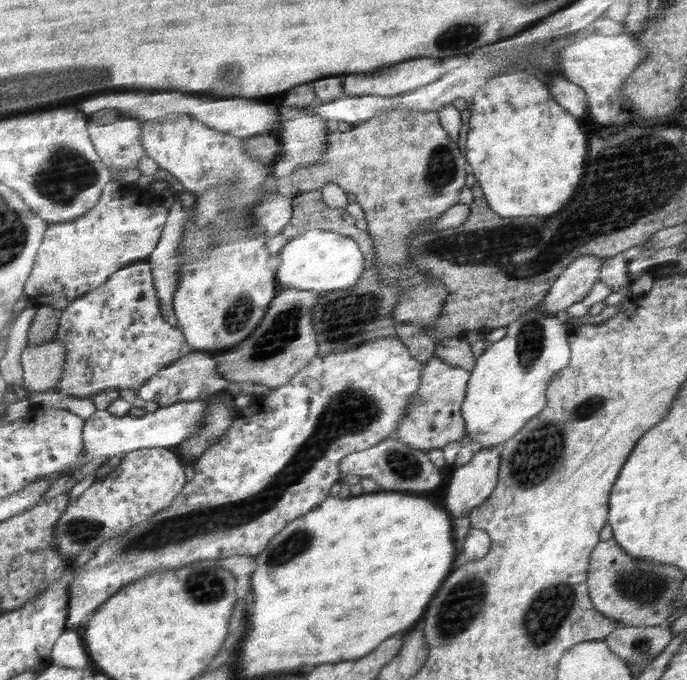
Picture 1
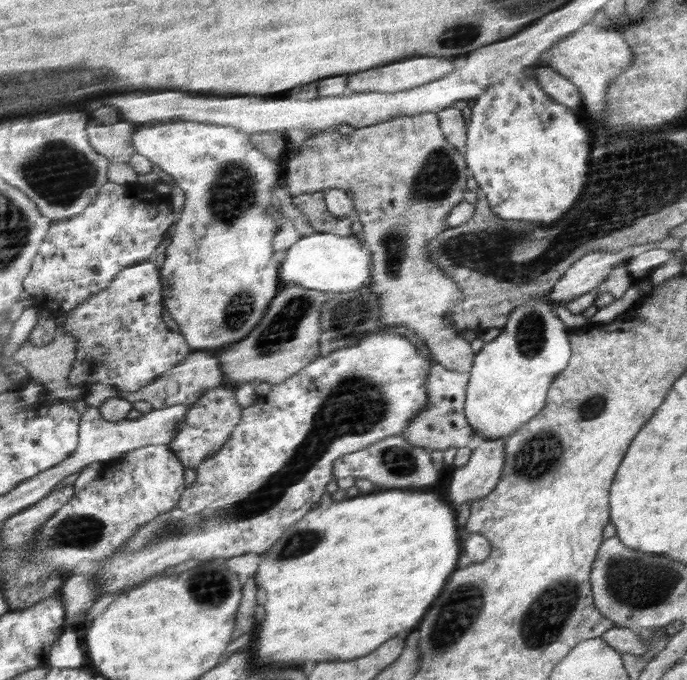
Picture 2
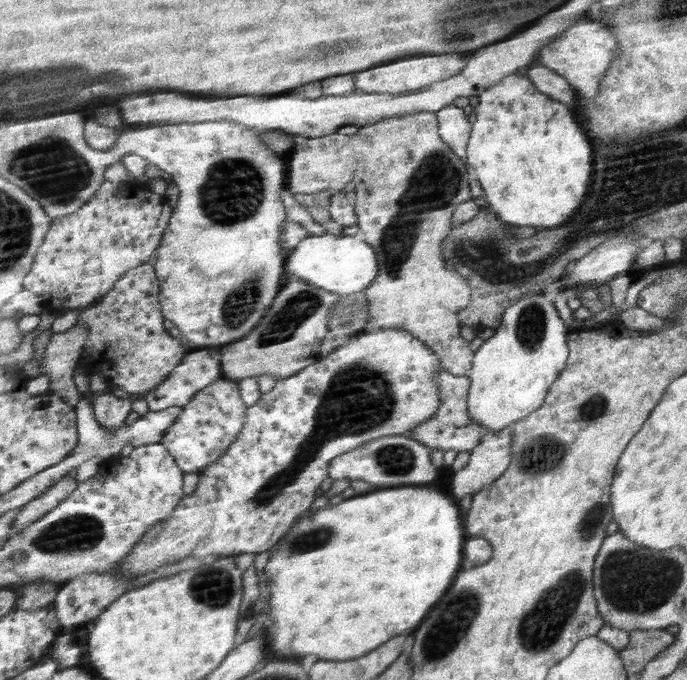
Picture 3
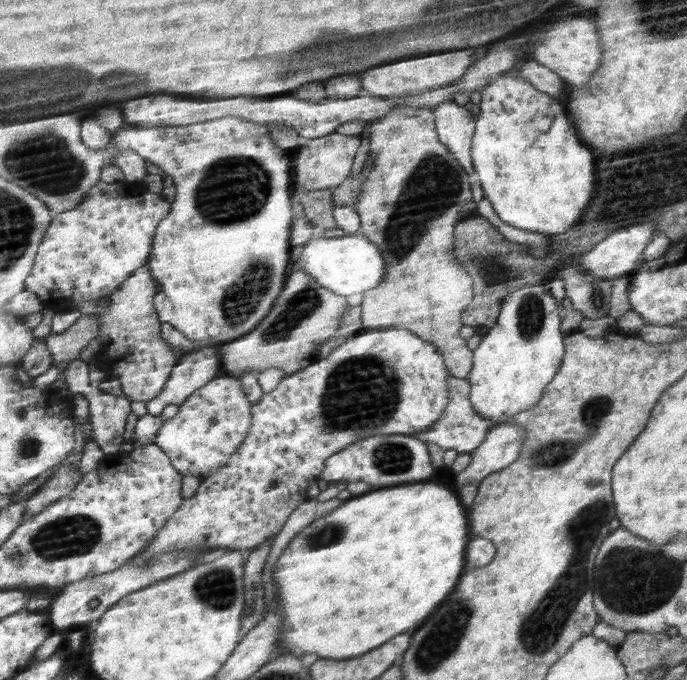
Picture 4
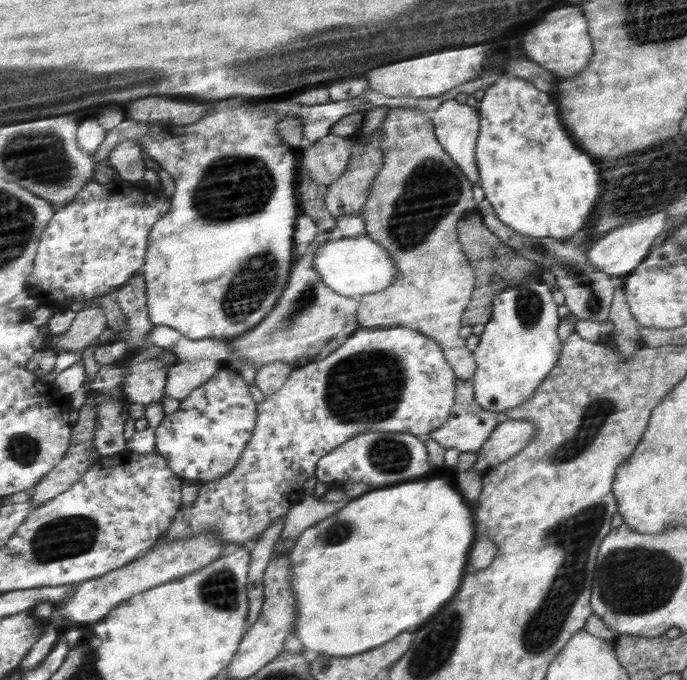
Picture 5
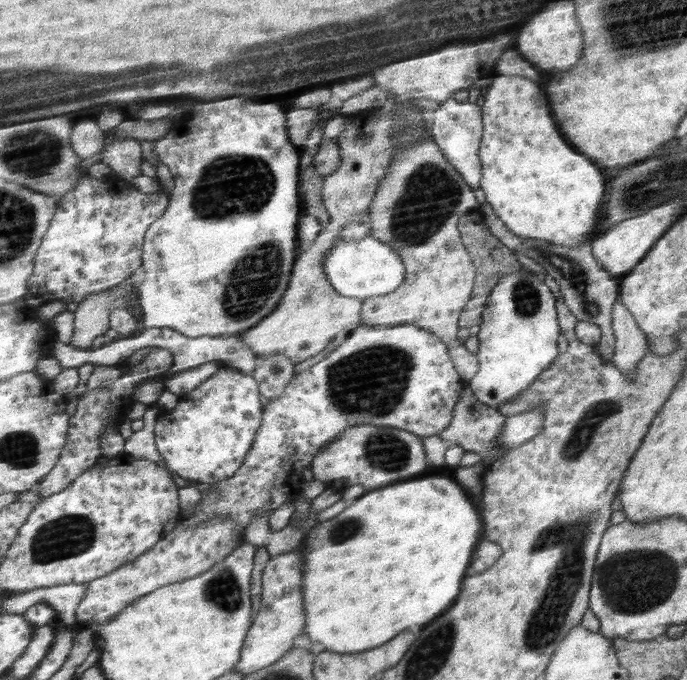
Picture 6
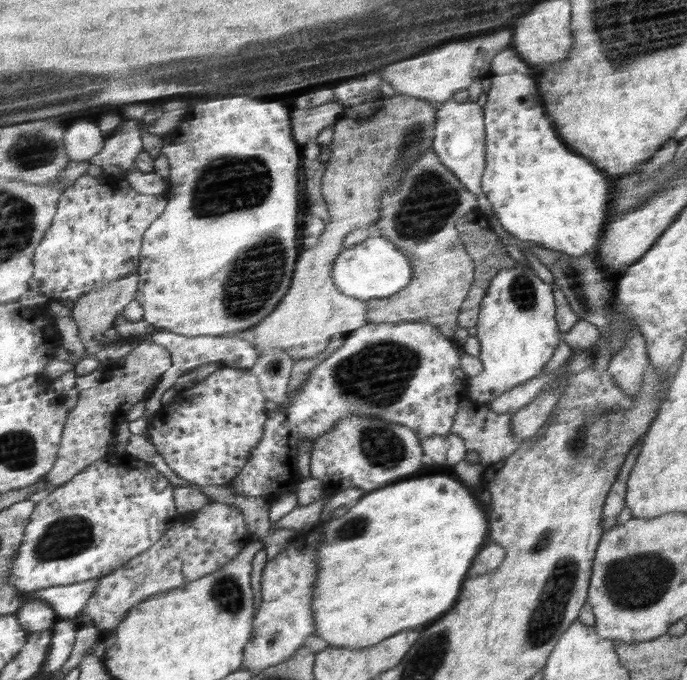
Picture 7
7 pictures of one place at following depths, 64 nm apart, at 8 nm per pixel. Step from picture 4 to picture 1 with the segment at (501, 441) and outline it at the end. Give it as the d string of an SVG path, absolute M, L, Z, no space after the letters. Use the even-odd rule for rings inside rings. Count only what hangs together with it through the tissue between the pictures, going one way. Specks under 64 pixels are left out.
M500 447L480 448L465 465L454 469L446 485L445 502L455 521L469 515L492 494L498 482Z

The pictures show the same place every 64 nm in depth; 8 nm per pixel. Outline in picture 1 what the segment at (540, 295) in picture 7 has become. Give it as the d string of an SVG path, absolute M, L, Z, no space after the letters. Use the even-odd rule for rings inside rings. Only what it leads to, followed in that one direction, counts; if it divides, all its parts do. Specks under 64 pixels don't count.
M536 307L520 314L509 325L508 334L488 344L469 371L472 380L461 406L466 440L478 442L481 448L509 441L548 404L550 381L554 373L566 368L571 356L566 328L554 314L542 314Z

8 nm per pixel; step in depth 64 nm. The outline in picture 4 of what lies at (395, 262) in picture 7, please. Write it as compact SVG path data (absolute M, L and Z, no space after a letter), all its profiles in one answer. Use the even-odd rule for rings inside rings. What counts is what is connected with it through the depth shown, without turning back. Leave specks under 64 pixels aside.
M359 230L344 237L328 238L318 234L303 246L302 253L295 258L294 271L304 272L314 278L319 286L340 297L364 294L379 286L380 281L385 277L385 263L381 258L381 251L376 244L364 238Z

